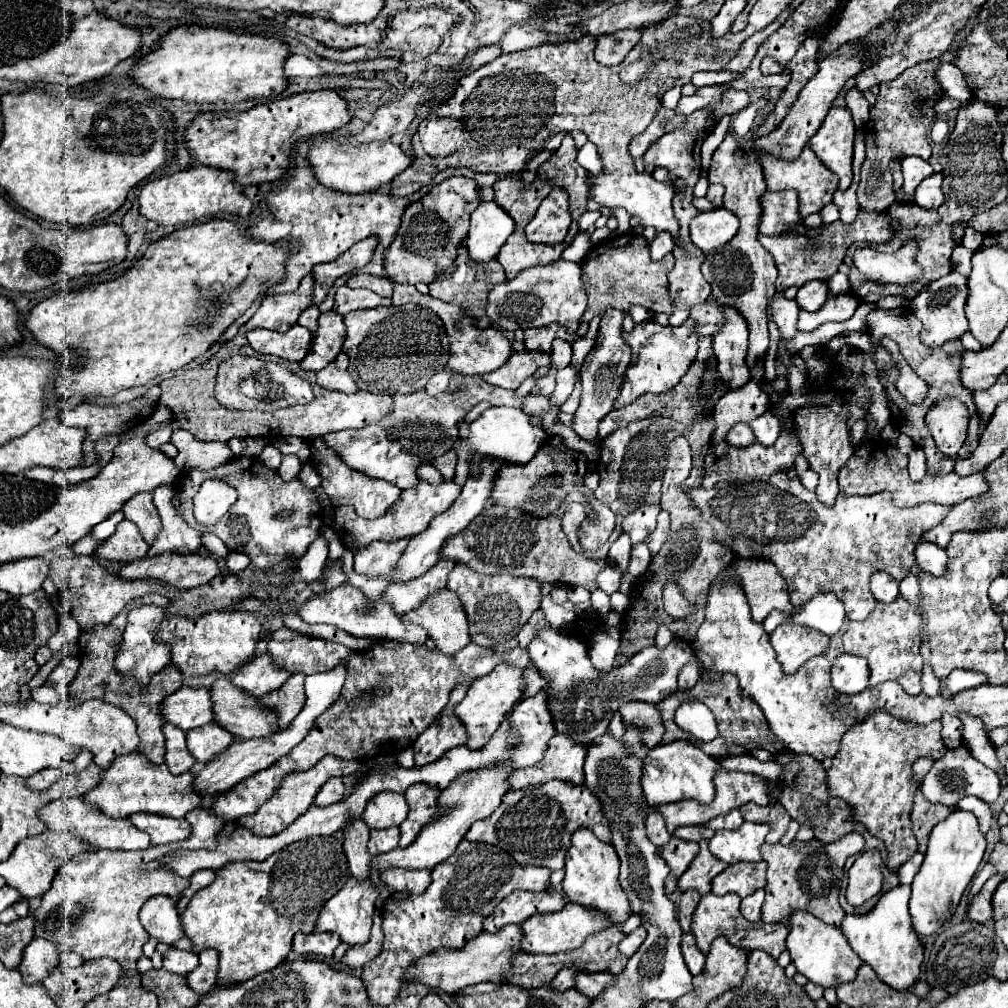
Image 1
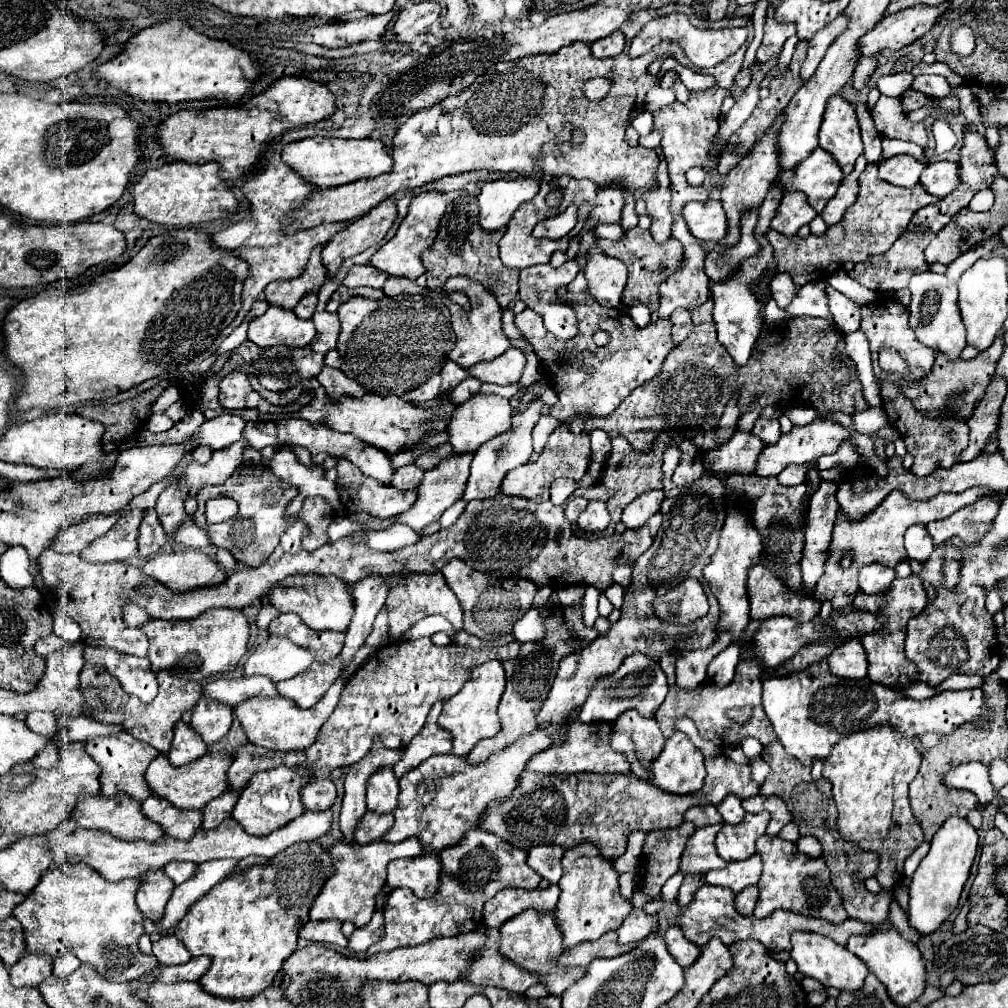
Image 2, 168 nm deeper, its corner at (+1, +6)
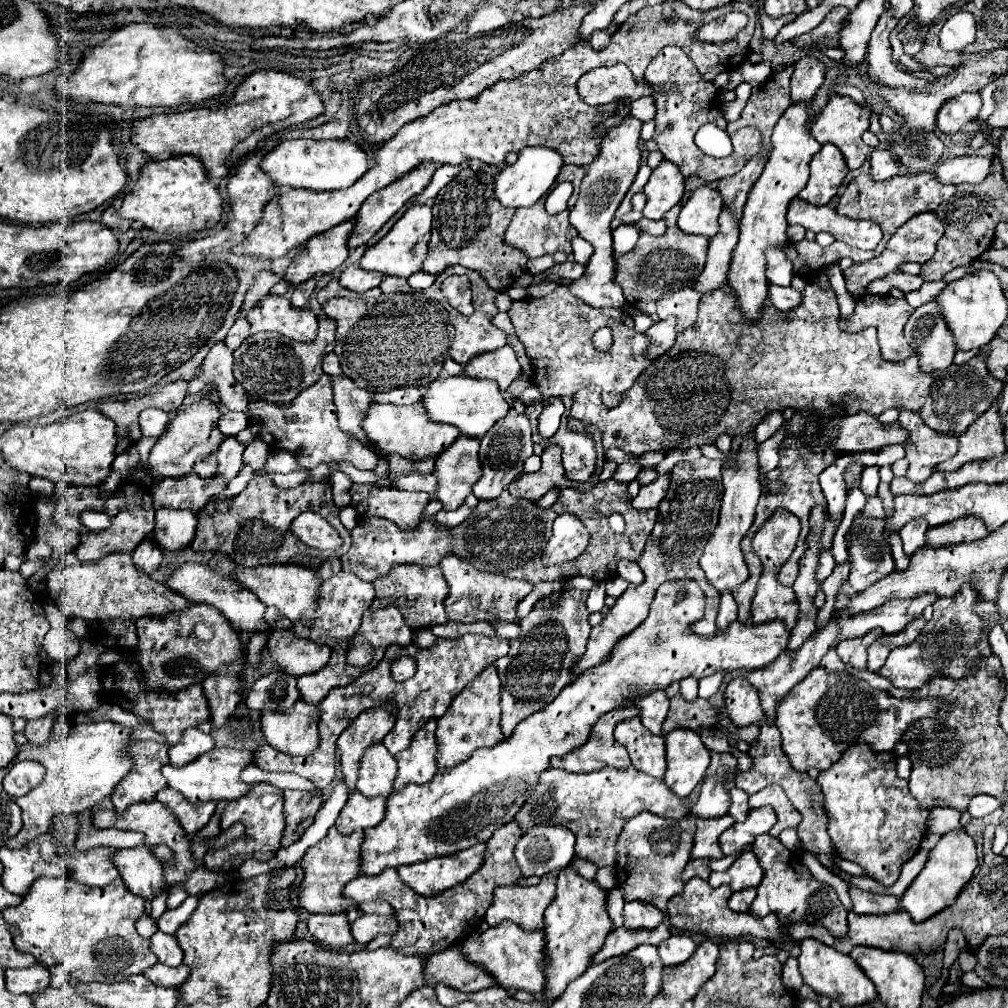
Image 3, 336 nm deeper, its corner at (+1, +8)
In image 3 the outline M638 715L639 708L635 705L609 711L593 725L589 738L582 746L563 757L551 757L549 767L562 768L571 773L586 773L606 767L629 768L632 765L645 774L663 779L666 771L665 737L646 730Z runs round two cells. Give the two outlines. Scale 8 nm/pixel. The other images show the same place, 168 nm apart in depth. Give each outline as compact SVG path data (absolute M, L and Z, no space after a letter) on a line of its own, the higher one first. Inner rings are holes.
M635 705L625 706L622 709L614 709L606 713L600 720L593 725L592 732L589 733L589 738L576 750L571 750L563 757L551 757L549 767L562 768L566 772L571 773L586 773L601 770L601 768L629 768L632 765L631 757L625 746L616 742L614 731L617 724L628 718L638 717L639 708Z
M633 717L617 724L614 737L616 742L625 746L631 757L632 766L655 778L664 778L666 771L664 735L650 733L638 717Z

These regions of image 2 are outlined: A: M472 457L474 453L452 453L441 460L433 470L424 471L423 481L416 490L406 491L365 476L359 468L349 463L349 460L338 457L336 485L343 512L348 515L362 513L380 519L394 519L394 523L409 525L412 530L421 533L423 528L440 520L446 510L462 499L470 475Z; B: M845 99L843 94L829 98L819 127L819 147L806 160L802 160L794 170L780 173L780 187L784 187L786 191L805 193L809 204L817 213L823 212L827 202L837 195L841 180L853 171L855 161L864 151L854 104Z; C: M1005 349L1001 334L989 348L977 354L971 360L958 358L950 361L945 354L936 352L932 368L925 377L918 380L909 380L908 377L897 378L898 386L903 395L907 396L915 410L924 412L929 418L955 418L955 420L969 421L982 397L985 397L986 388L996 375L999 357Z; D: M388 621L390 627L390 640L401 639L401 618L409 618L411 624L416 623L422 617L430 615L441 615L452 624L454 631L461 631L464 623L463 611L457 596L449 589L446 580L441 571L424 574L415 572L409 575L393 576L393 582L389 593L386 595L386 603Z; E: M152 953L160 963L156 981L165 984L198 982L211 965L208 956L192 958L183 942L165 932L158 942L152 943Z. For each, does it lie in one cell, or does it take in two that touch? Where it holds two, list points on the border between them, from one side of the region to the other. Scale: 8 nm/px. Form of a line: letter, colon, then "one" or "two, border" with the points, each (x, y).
A: two, border (416, 490), (416, 499), (411, 507), (394, 518)
B: two, border (819, 147), (822, 147), (834, 159), (844, 175)
C: one
D: one
E: two, border (192, 958), (184, 963), (160, 965)

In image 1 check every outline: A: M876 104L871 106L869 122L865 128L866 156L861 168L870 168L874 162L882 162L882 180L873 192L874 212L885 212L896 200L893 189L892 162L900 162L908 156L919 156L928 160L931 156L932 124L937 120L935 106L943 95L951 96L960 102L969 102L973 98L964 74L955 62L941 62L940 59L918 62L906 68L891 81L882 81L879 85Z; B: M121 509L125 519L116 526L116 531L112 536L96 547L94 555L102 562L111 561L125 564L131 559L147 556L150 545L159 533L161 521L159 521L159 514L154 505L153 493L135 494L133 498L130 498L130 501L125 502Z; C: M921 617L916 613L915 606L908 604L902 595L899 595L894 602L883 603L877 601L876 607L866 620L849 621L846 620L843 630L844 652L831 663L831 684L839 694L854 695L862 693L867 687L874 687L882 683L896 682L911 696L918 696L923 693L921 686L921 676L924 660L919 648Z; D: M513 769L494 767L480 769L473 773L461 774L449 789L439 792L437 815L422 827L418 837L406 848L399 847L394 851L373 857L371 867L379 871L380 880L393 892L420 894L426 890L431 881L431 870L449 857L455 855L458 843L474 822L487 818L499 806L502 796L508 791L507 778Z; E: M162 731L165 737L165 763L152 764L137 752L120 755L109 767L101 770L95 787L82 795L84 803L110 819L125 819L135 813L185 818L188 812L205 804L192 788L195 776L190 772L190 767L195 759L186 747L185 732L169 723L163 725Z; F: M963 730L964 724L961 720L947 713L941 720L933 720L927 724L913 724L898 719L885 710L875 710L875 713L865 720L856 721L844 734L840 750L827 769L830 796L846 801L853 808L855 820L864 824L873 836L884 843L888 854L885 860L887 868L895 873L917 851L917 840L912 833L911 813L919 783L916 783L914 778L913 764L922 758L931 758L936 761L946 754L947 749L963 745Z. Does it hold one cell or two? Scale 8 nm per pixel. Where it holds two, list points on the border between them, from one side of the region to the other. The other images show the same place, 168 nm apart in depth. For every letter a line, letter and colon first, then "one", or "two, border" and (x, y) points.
A: two, border (943, 63), (937, 69), (936, 76), (945, 94)
B: two, border (124, 519), (128, 519), (139, 530), (143, 539), (149, 545)
C: two, border (845, 653), (860, 655), (865, 659), (869, 672), (869, 686)
D: two, border (430, 870), (426, 868), (414, 869), (391, 866), (386, 867), (380, 873)
E: two, border (165, 763), (167, 768), (174, 774), (189, 771)
F: two, border (941, 720), (941, 740), (947, 748)

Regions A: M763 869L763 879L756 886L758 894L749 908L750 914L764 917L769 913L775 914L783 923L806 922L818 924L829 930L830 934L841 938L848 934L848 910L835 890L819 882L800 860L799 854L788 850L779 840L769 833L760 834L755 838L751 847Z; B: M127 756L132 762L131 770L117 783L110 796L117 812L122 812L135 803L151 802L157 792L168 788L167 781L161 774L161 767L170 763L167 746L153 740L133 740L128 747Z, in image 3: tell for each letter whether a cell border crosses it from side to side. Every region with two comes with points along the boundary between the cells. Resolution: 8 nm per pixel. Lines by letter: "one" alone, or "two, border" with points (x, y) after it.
A: one
B: one

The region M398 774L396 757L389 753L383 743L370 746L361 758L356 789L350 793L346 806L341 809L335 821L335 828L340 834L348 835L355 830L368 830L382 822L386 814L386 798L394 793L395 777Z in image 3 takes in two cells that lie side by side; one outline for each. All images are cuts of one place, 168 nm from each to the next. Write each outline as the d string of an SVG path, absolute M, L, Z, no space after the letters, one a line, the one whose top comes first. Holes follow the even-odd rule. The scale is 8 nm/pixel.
M384 744L370 746L361 758L356 789L366 798L387 798L394 793L397 774L396 757L389 753Z
M357 789L350 793L346 806L341 809L335 821L335 828L340 834L348 835L355 830L368 830L382 822L386 814L386 798L366 798Z

